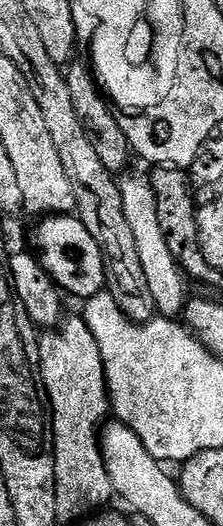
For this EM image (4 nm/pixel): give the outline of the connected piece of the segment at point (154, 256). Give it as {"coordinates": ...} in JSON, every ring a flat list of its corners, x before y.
{"coordinates":[[126,173,119,182,123,216,127,216,127,224,135,236,135,248,139,248,139,264,143,267,143,276,147,279,151,297,155,299,157,314,162,318,176,319,185,309,187,279,177,266,175,256,171,256,171,248,167,248,167,236,163,236,163,227,159,225,159,211,155,209,155,192,148,177,144,173,133,173]]}

